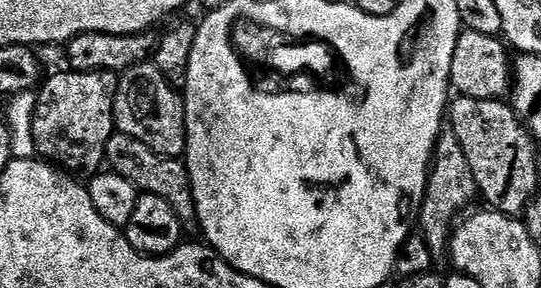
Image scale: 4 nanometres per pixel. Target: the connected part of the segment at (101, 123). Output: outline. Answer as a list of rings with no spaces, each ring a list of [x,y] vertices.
[[[112,70],[65,73],[47,77],[37,91],[38,103],[32,124],[34,148],[43,159],[67,172],[93,176],[103,169],[108,140],[116,132],[114,97],[119,75]]]

